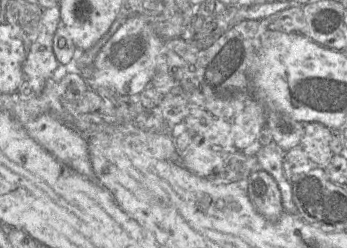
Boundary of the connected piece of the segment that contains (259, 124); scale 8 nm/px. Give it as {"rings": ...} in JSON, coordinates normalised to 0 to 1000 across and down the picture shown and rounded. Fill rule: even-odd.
{"rings":[[[718,403],[703,440],[669,484],[677,597],[700,609],[741,565],[761,512],[764,464],[755,415],[744,403]]]}

